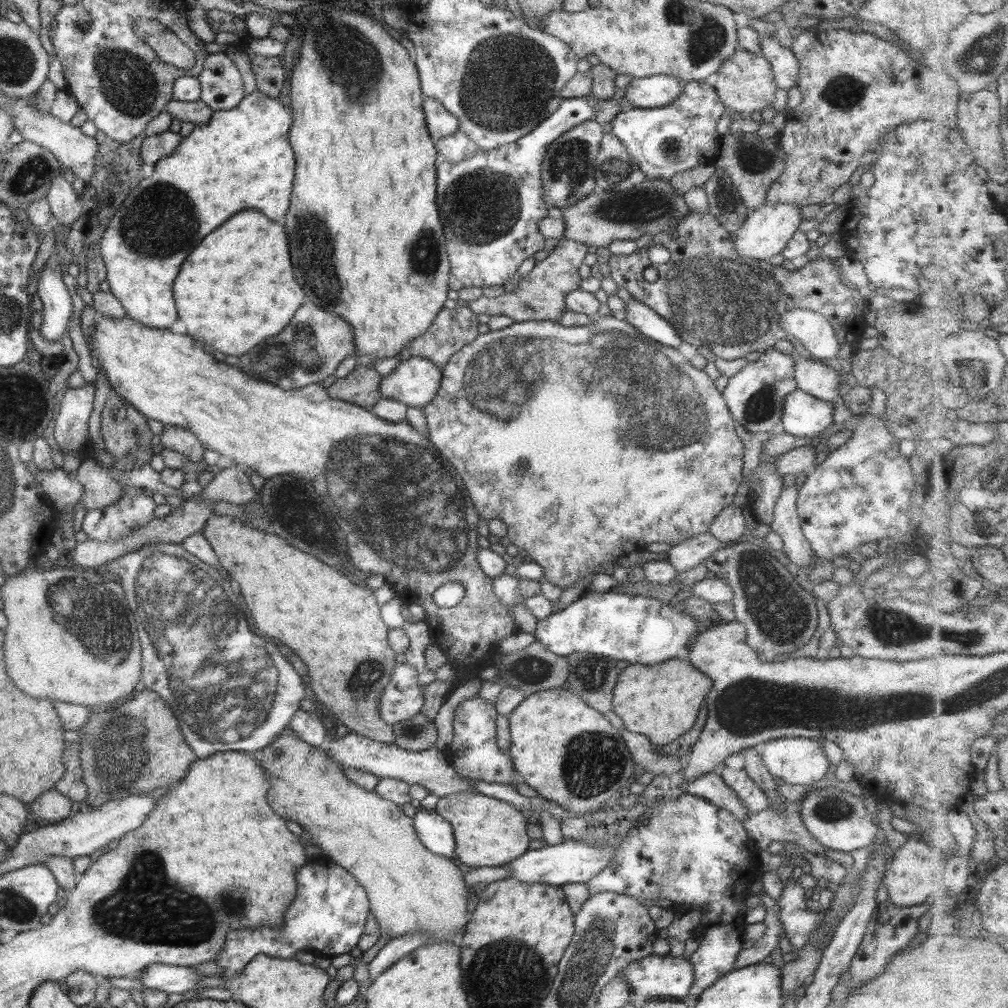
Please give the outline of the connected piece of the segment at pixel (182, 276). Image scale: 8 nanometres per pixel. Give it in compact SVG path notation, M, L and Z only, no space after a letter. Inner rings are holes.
M241 210L239 214L227 218L227 222L223 222L217 230L207 234L181 264L172 284L177 316L185 322L191 338L227 356L241 356L261 340L281 332L293 312L303 304L303 292L291 274L293 270L283 226L273 224L255 210Z

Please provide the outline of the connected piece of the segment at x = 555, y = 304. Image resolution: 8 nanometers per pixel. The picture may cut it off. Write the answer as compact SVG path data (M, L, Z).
M561 239L553 250L548 252L545 259L537 261L527 275L521 277L515 289L507 291L497 298L481 296L474 302L468 303L468 308L477 315L505 316L513 323L528 321L552 321L558 319L566 312L564 299L568 292L579 287L581 279L577 275L577 268L585 258L587 245L572 240Z

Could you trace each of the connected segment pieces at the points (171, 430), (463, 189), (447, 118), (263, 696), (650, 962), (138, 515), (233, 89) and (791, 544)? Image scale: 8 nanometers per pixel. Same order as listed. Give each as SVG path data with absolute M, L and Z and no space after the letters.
M167 425L163 428L159 438L161 438L160 443L164 449L178 452L193 464L202 461L201 454L205 449L197 441L197 438L185 428Z
M587 97L566 98L561 100L558 108L535 129L519 137L509 144L497 148L479 150L467 159L455 164L445 160L437 161L436 198L437 212L441 221L444 242L449 261L449 278L447 288L461 290L470 286L503 286L503 283L513 274L519 264L544 248L545 239L537 230L541 218L547 216L548 206L543 202L543 186L541 186L541 159L547 147L557 137L575 124L581 124L595 117L595 110L589 104Z
M424 97L422 112L431 140L439 140L458 130L457 118L444 110L433 98Z
M147 542L147 544L139 546L137 550L131 550L127 554L119 556L119 558L107 562L102 572L108 577L108 580L115 580L121 587L121 590L124 592L124 598L127 599L128 607L134 615L134 622L138 627L136 633L140 642L140 680L143 682L143 688L159 694L159 698L163 698L163 702L166 702L166 705L170 707L171 714L174 714L177 719L180 733L184 736L189 748L195 753L196 758L207 758L209 754L225 751L251 753L253 750L263 750L271 740L275 740L279 736L279 732L283 728L288 726L291 716L299 709L299 700L305 696L305 686L303 686L301 678L297 676L297 672L291 668L291 664L287 664L285 658L279 654L279 650L273 644L265 642L263 638L255 636L249 630L249 626L247 626L247 622L243 618L242 597L231 591L229 583L218 574L215 568L202 563L198 558L189 554L181 546L181 543Z
M653 952L635 958L635 962L627 962L617 975L629 985L629 994L641 996L644 1004L649 999L669 998L669 1000L681 1000L689 994L691 982L693 982L693 969L687 958L674 957L668 953L659 955Z
M121 486L121 491L123 491L123 494L117 498L115 504L89 510L84 514L80 528L85 532L87 538L101 542L117 539L131 533L131 530L149 522L153 518L153 509L156 505L151 497L145 496L135 486Z
M225 52L209 53L204 58L197 80L199 100L212 112L232 110L245 96L241 76Z
M785 486L782 489L775 501L770 530L780 536L782 542L780 553L786 554L790 568L805 578L807 566L815 563L815 554L801 532L796 509L797 492L794 486Z

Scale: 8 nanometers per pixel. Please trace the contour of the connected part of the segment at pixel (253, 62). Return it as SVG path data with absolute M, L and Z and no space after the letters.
M250 53L250 69L254 74L257 92L267 95L267 98L275 98L279 90L283 88L285 70L279 56L262 56Z

